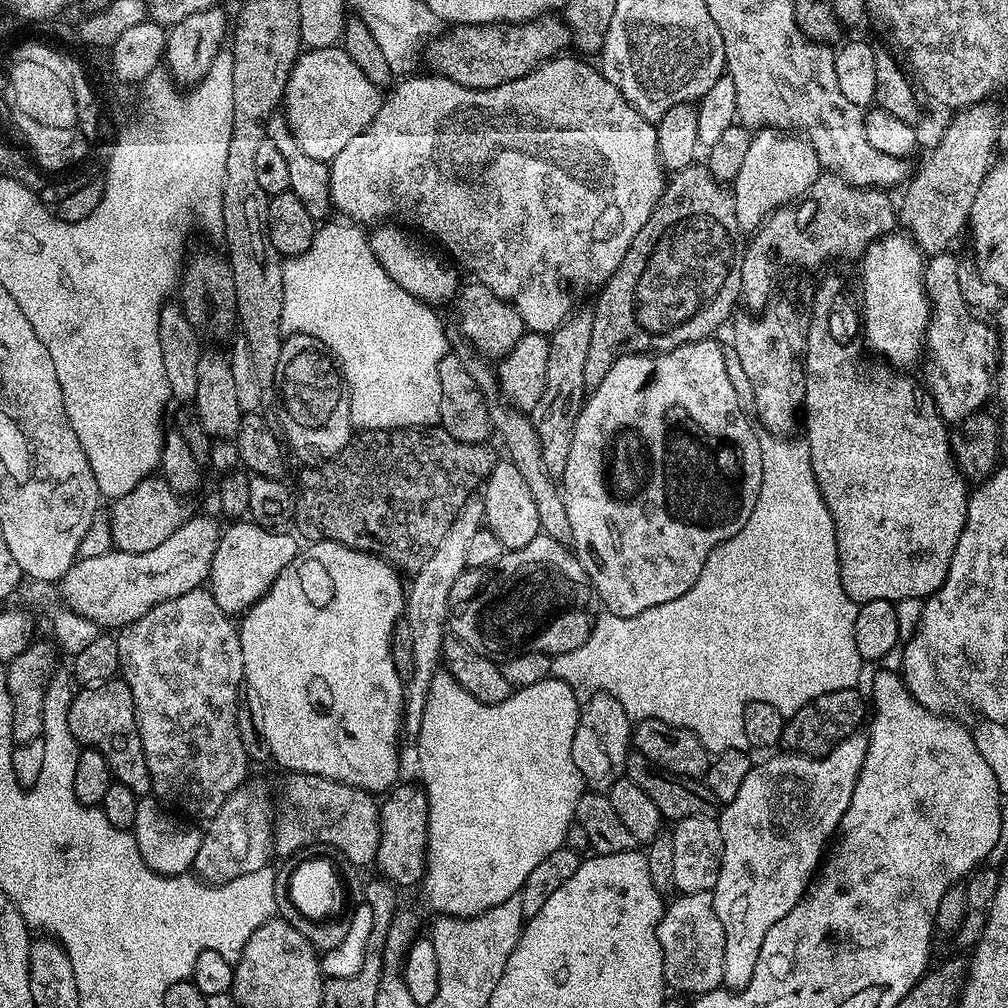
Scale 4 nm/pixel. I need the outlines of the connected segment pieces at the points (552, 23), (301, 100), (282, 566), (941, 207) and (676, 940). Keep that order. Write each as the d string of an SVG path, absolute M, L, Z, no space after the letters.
M545 14L526 24L458 24L444 37L427 45L426 56L440 60L439 71L447 80L467 88L493 88L525 76L569 47L570 33L563 19Z
M343 47L309 48L301 51L290 70L282 101L282 115L287 118L290 130L304 153L310 154L310 158L331 162L338 150L344 149L357 134L366 130L366 126L370 126L370 122L374 122L374 114L378 114L381 103L381 89L370 82L370 78L366 78L366 74L362 74L358 66L354 66L350 54L346 54Z
M232 522L227 526L229 528L225 527L221 531L220 541L214 550L210 591L222 611L243 614L267 594L278 574L282 574L282 570L286 570L286 566L290 566L290 562L300 555L302 544L288 530L263 528L255 522Z
M992 102L972 104L969 108L959 109L953 116L956 117L945 126L936 149L921 162L920 169L917 172L915 169L914 175L907 181L903 189L904 201L899 201L898 204L899 227L928 254L949 251L953 247L951 244L955 242L956 235L965 231L970 218L970 206L974 206L974 198L978 198L978 190L994 163L992 151L995 153L998 148L998 125L1002 113Z
M712 893L680 894L671 903L665 907L658 926L665 985L671 991L673 988L676 992L685 992L688 998L713 992L724 983L726 934L712 905Z

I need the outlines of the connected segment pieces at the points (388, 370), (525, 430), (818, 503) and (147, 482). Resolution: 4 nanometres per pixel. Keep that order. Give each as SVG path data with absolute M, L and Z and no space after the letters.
M340 222L344 224L328 224L325 226L317 227L316 236L310 242L310 246L302 254L293 256L283 261L284 273L282 274L282 282L288 280L288 304L320 304L320 308L304 308L304 312L300 312L300 308L288 308L288 320L300 320L300 328L312 328L312 336L315 332L320 332L318 338L323 344L328 347L328 351L332 353L333 357L338 361L339 367L342 369L343 379L346 381L347 391L350 393L348 405L350 406L350 418L352 419L353 429L356 430L375 430L377 428L423 428L425 426L436 426L440 423L440 407L442 406L442 386L438 382L438 362L442 362L442 358L449 355L450 348L448 348L448 336L444 333L444 324L440 321L440 316L435 307L429 306L423 300L414 298L406 290L402 290L402 286L398 286L390 278L390 274L386 274L386 270L382 270L382 266L378 262L378 258L372 253L372 247L368 245L368 236L365 235L359 227L353 226L348 222Z
M492 402L488 405L492 427L497 433L501 432L504 435L504 444L508 447L507 459L511 460L514 466L518 466L522 478L526 481L526 486L530 489L530 494L533 495L541 529L558 541L571 541L570 518L566 515L563 493L557 481L546 470L545 459L542 458L541 443L538 442L537 431L534 430L531 415L527 412L520 412L507 402L499 403Z
M760 436L762 450L762 486L758 490L758 502L754 502L754 510L750 510L750 518L746 518L746 526L734 534L734 538L726 538L706 558L706 566L702 566L702 574L698 574L698 582L686 590L678 598L670 602L662 602L650 610L637 616L597 615L592 626L592 633L578 646L578 650L570 650L552 657L552 676L566 682L580 694L608 692L622 702L622 710L633 720L661 720L675 728L690 730L702 742L708 753L717 754L726 750L745 750L744 708L750 702L777 702L780 715L787 718L793 716L802 706L806 706L814 698L827 692L856 688L860 680L862 661L858 654L858 646L854 646L854 618L858 605L846 594L840 577L840 559L836 545L836 531L830 510L818 490L818 482L814 478L814 470L810 462L810 450L803 439L787 436Z
M163 475L147 476L134 490L115 501L116 516L112 523L112 542L117 552L145 552L166 542L174 530L178 530L189 519L190 511L183 504L181 493L173 490Z

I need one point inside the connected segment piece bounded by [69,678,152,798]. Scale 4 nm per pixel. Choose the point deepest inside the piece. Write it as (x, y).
(103, 717)

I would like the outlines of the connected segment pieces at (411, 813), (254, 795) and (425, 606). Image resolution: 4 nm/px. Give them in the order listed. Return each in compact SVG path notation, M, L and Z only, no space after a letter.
M397 783L380 804L380 837L374 861L375 867L380 867L379 875L400 890L410 887L411 884L419 885L424 878L424 867L428 864L428 799L419 783L404 783Z
M252 783L234 790L234 794L226 798L222 810L207 821L208 828L203 829L202 846L198 846L194 865L201 880L225 884L227 880L242 878L242 874L269 867L268 859L274 856L274 804L272 808L266 785Z
M473 496L463 504L462 510L455 516L446 536L442 538L442 542L439 542L437 549L430 554L429 560L414 572L411 577L412 585L410 583L407 585L402 619L411 627L410 637L413 638L414 644L414 674L406 680L402 728L407 735L409 732L409 737L414 738L420 733L422 710L426 710L430 682L438 671L436 660L438 664L446 639L450 590L454 590L454 582L458 582L458 578L466 570L466 550L484 521L484 501L481 497Z

